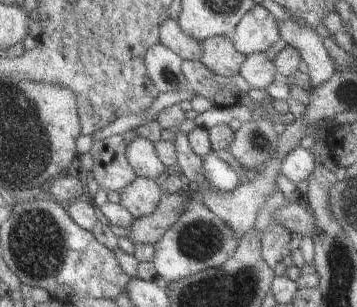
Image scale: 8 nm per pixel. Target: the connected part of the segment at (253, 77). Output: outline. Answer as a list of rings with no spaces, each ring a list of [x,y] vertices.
[[[253,53],[247,56],[238,74],[248,82],[251,89],[267,88],[278,78],[274,62],[268,59],[269,53]]]

